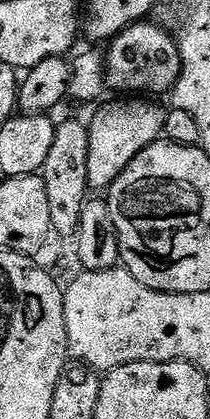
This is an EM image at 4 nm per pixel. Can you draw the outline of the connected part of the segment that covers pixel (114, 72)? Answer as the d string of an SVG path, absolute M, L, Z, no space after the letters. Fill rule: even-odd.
M151 21L134 23L115 39L109 40L104 51L106 86L114 93L129 93L134 97L169 96L182 72L178 40Z

